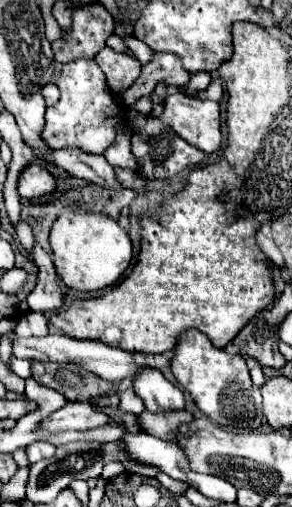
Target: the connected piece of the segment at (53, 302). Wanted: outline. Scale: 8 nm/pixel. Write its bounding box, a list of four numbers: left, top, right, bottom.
[27,243,65,313]

